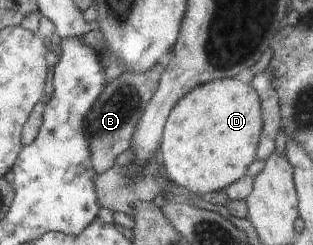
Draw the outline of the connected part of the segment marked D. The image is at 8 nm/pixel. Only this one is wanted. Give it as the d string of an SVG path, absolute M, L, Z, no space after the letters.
M222 78L190 90L170 111L160 140L160 154L166 178L181 186L185 194L218 192L246 175L248 166L256 159L262 134L262 106L260 96L248 83L237 78Z

